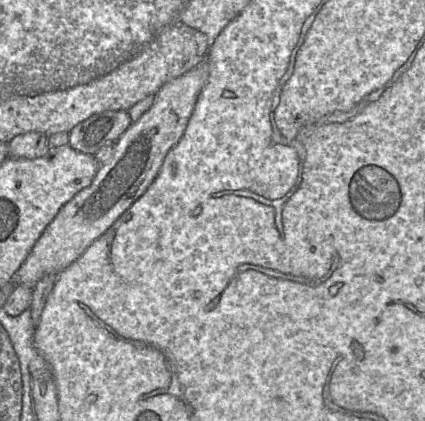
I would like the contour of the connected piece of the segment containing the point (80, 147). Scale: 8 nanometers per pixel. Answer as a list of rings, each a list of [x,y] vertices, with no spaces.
[[[125,110],[97,113],[68,132],[68,145],[78,152],[94,155],[104,145],[115,143],[131,124],[129,113]]]

